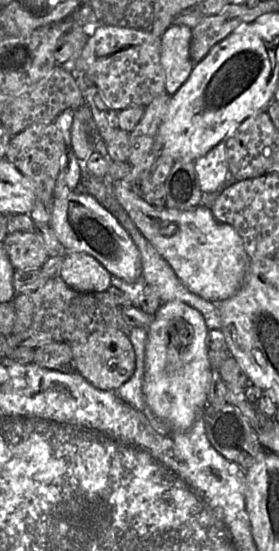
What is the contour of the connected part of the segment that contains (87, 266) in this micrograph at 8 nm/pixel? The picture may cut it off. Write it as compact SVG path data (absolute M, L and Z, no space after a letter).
M67 252L59 277L71 288L81 293L107 291L112 275L95 258L80 252Z

